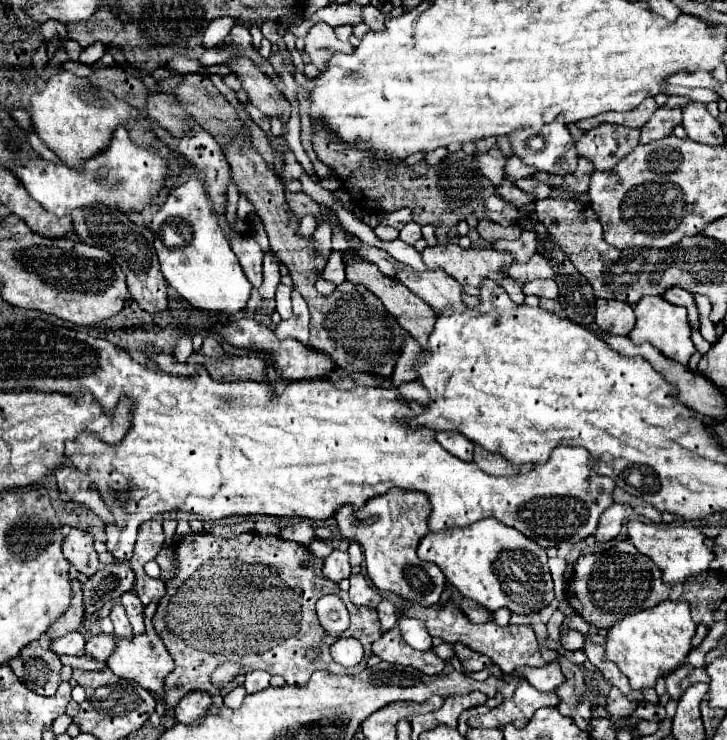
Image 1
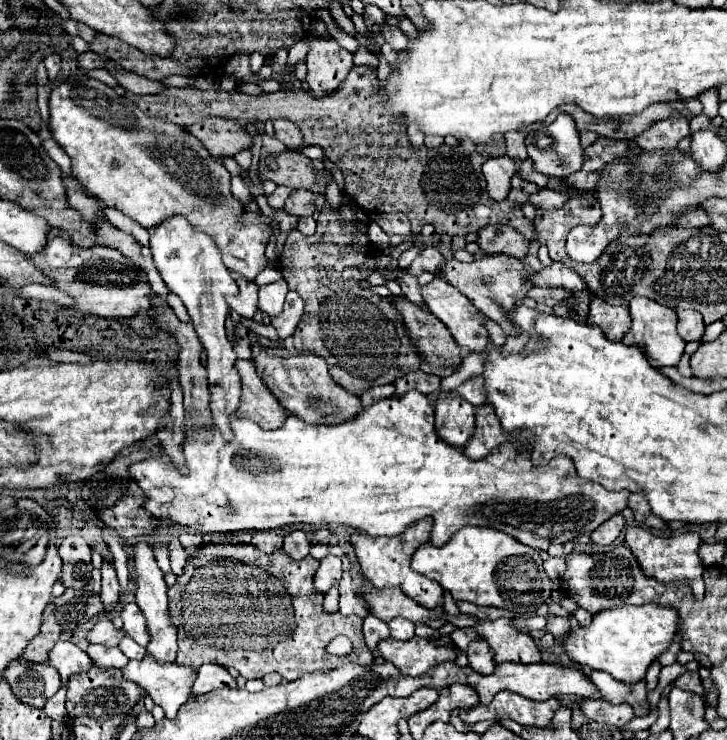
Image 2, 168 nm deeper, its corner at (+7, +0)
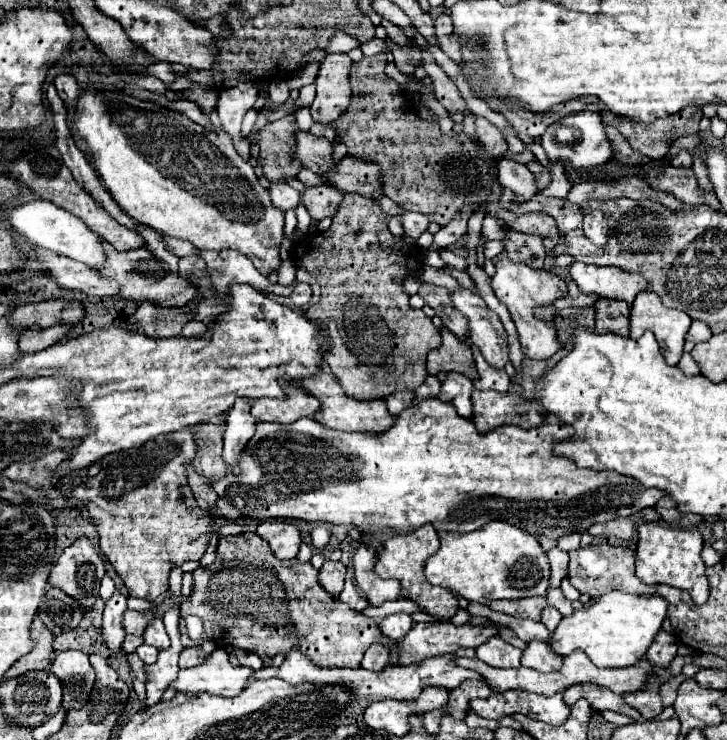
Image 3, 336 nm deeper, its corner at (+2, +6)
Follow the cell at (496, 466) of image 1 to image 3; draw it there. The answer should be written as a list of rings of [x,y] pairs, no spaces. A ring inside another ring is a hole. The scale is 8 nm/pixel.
[[[472,392],[474,404],[474,426],[480,434],[486,434],[498,426],[514,424],[520,428],[536,428],[542,424],[542,414],[536,410],[534,402],[524,400],[518,394],[502,392]]]

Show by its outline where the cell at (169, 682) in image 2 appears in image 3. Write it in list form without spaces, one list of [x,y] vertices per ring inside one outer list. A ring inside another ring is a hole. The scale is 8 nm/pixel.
[[[216,648],[208,662],[192,668],[182,668],[178,678],[170,684],[178,694],[198,696],[198,694],[216,694],[216,696],[236,696],[246,686],[252,670],[246,666],[232,666],[228,654],[222,648]]]

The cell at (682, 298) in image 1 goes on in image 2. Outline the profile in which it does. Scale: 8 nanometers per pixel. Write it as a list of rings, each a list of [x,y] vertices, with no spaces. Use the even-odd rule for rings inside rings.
[[[677,308],[677,316],[679,316],[679,336],[685,342],[697,340],[701,342],[703,332],[705,332],[705,324],[703,324],[703,316],[695,310],[679,310]]]

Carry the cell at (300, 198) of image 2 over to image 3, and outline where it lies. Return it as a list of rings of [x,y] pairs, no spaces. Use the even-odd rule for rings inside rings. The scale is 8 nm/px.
[[[328,184],[306,188],[304,194],[302,194],[302,204],[306,206],[308,214],[314,220],[334,216],[334,210],[340,206],[340,202],[342,202],[342,192],[334,190]]]

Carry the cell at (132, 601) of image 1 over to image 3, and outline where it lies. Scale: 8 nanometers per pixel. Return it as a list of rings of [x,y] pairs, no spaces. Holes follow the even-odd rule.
[[[156,616],[156,618],[150,620],[150,624],[144,630],[144,642],[150,644],[150,646],[156,646],[156,648],[168,648],[170,646],[170,638],[164,630],[162,618]]]

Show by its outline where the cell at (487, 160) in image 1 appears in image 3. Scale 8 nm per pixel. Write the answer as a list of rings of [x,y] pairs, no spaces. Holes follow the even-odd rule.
[[[502,158],[498,162],[498,180],[504,188],[520,194],[524,200],[530,200],[538,190],[530,170],[524,164],[514,162],[514,160]]]

